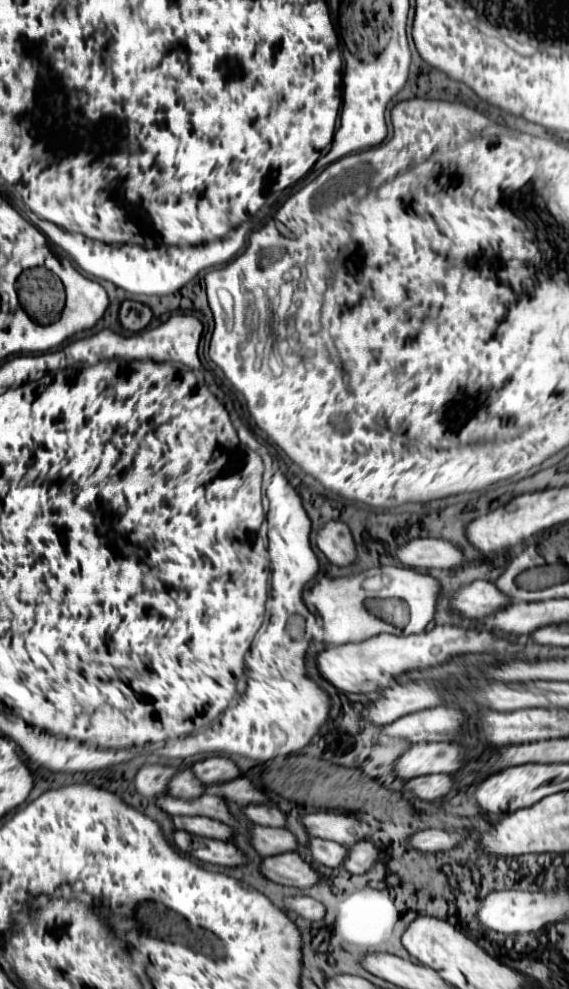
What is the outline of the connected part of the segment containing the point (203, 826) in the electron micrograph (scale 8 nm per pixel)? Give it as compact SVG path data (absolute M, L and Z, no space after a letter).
M174 817L176 829L184 829L194 835L202 837L212 837L212 839L222 839L222 841L232 841L234 831L216 819L210 817Z

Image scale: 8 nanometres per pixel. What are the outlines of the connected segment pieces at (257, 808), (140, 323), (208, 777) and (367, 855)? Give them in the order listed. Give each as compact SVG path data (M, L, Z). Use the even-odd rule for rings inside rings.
M248 805L248 807L244 807L244 813L256 825L286 827L286 815L278 807L270 807L270 805Z
M124 301L120 307L120 323L128 331L144 329L152 319L152 309L138 301Z
M208 757L204 761L194 763L192 771L204 785L220 785L242 777L240 769L228 757Z
M370 841L358 843L358 845L350 847L350 857L346 859L344 867L352 875L364 875L364 873L368 873L376 865L378 855L380 855L380 849L374 843L370 843Z

